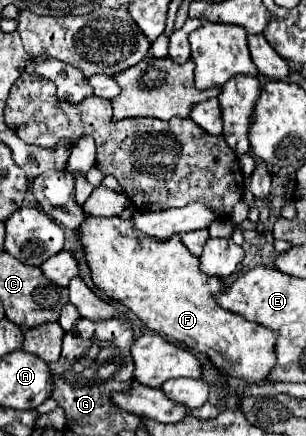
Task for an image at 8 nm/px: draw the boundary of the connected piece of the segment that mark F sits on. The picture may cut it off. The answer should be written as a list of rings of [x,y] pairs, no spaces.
[[[90,215],[78,235],[96,287],[136,313],[150,331],[204,353],[226,377],[238,377],[244,383],[268,379],[276,365],[276,333],[222,309],[216,303],[216,293],[226,289],[224,281],[204,275],[198,267],[198,257],[182,245],[178,235],[160,241],[136,231],[132,219],[124,221],[120,217],[106,219]]]

